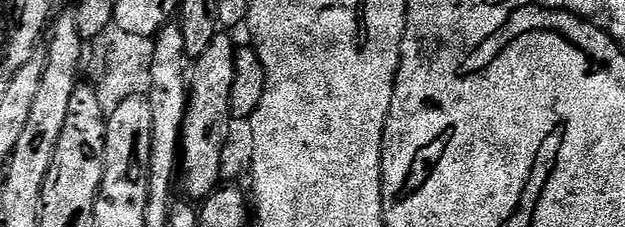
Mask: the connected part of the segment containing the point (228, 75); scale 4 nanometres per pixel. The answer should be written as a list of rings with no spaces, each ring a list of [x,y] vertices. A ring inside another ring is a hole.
[[[218,32],[210,40],[210,48],[195,59],[194,69],[190,74],[190,93],[188,111],[184,128],[180,135],[180,152],[182,169],[178,182],[184,185],[189,199],[203,200],[208,198],[221,185],[220,173],[224,170],[224,145],[228,142],[228,125],[234,122],[230,92],[234,84],[237,43],[232,43],[228,32]]]

